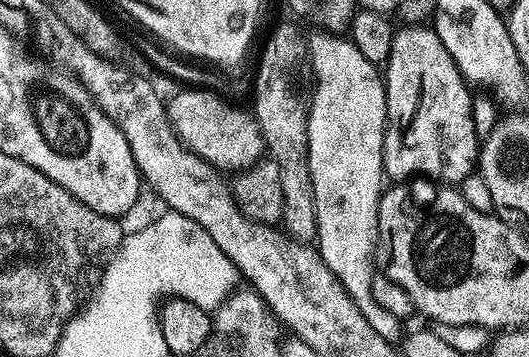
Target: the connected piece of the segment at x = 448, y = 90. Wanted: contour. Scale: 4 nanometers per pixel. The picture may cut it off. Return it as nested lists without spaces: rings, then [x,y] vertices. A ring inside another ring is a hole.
[[[413,25],[410,29],[398,28],[394,32],[391,53],[383,66],[385,79],[391,79],[391,83],[397,83],[399,73],[403,73],[403,59],[409,59],[411,71],[415,69],[415,73],[425,73],[424,94],[421,103],[426,110],[438,109],[437,117],[441,120],[441,129],[414,127],[403,131],[401,149],[383,149],[385,177],[401,183],[406,180],[404,177],[409,177],[412,173],[426,173],[427,176],[441,181],[437,183],[459,183],[468,173],[474,172],[479,161],[479,142],[475,135],[475,119],[473,118],[474,94],[469,94],[470,86],[462,77],[459,69],[455,67],[455,61],[451,59],[451,55],[447,55],[447,47],[443,47],[443,39],[439,39],[437,30],[432,27],[420,29],[419,26]]]

